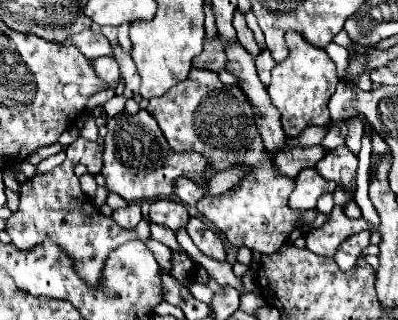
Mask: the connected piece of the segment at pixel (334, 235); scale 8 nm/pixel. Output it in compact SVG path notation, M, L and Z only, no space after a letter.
M342 189L334 191L334 201L336 201L336 205L330 213L328 223L324 223L320 229L312 229L306 237L306 247L316 255L332 257L346 237L360 233L364 229L374 231L366 219L348 219L342 213L342 207L350 201L350 197Z

